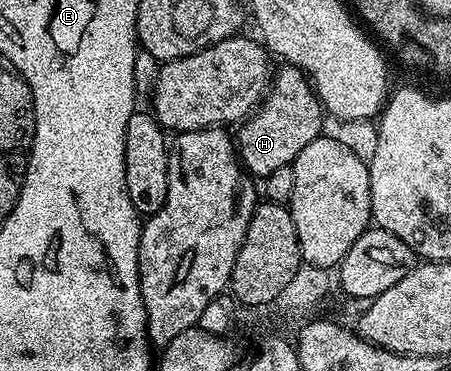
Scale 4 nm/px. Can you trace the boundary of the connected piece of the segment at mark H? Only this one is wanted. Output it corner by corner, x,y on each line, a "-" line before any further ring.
284,65
273,74
268,94
264,97
264,102
257,106
256,110
243,120
239,128
240,139
238,135
238,154
240,156
240,165
247,174
253,177
263,177
274,173
274,169
291,167
292,162
310,145
310,141
321,138
322,129
326,118
326,112
320,105
320,98
312,88
312,83
304,72
291,65

